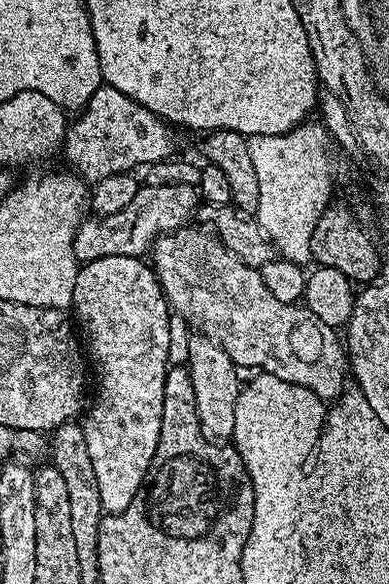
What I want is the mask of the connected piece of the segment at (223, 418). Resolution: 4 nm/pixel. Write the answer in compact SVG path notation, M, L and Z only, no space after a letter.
M191 333L187 339L185 366L193 381L193 397L197 401L197 421L201 425L201 433L205 433L210 443L223 445L233 440L233 425L237 418L237 397L241 390L241 384L235 372L235 362L229 357L229 353L225 353L225 349L221 349L221 345L214 343L209 336Z

